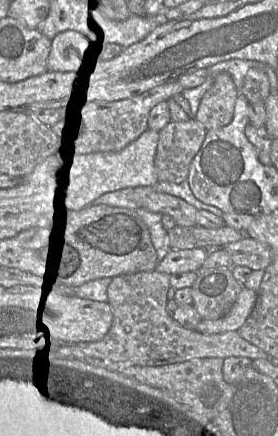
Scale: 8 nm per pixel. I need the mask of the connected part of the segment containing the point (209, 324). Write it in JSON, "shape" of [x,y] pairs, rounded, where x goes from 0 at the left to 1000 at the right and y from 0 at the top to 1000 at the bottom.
{"shape":[[[874,656],[827,713],[791,732],[723,732],[705,759],[730,766],[788,766],[853,759],[903,720],[924,672]]]}

